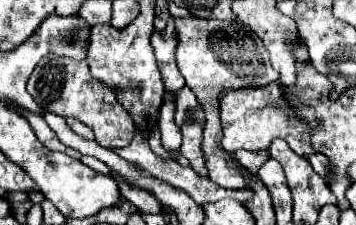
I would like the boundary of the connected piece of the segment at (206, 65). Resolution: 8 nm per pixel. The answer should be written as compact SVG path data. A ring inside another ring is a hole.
M176 19L178 29L178 49L176 63L180 73L186 79L186 85L194 91L206 113L206 129L202 151L208 165L208 175L228 189L244 189L246 181L228 151L222 149L222 123L220 123L220 95L228 87L266 87L280 79L280 73L274 71L266 47L260 43L260 37L238 19L234 21L216 21L216 19Z

